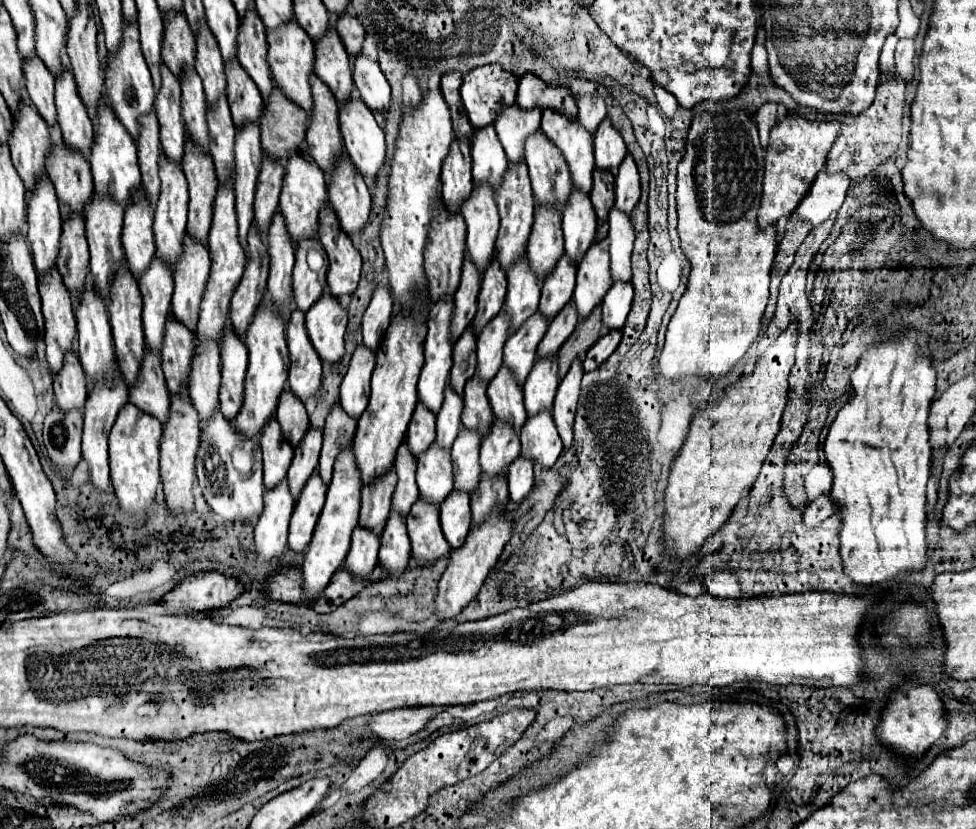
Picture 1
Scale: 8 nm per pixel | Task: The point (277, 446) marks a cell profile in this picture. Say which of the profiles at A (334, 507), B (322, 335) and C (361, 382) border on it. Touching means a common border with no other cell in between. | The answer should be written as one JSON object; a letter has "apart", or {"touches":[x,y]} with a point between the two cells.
{"A":"apart","B":"apart","C":"apart"}

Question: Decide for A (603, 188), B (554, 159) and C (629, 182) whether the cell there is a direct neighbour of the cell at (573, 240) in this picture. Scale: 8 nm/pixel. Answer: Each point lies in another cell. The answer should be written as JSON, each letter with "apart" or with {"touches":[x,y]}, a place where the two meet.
{"A":{"touches":[595,215]},"B":{"touches":[567,199]},"C":"apart"}

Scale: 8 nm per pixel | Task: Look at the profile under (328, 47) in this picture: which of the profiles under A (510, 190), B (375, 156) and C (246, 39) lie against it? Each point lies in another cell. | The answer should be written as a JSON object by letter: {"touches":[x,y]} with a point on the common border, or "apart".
{"A":"apart","B":{"touches":[347,99]},"C":"apart"}

